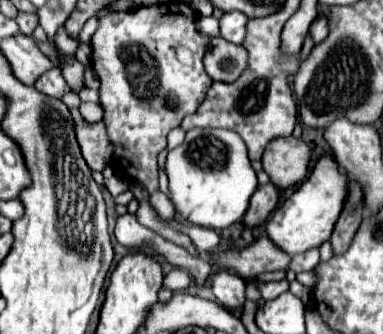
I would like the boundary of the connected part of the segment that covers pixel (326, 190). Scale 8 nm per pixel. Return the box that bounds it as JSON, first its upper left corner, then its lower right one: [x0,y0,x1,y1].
[266,154,346,256]

